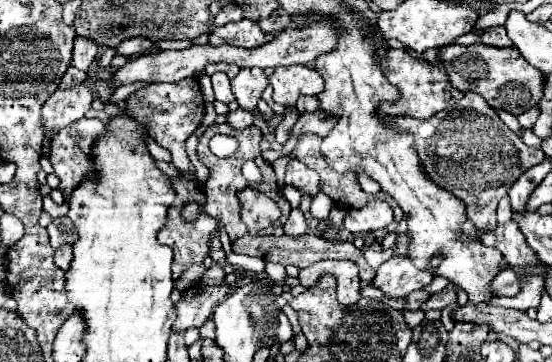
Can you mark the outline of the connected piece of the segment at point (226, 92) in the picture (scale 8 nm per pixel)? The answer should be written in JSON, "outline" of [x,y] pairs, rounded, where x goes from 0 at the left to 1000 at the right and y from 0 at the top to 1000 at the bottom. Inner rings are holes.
{"outline":[[[389,202],[382,207],[382,224],[386,224],[386,251],[389,251],[389,273],[400,279],[400,285],[418,285],[426,268],[422,268],[422,251],[418,251],[418,229],[415,229],[415,213],[408,202]]]}

